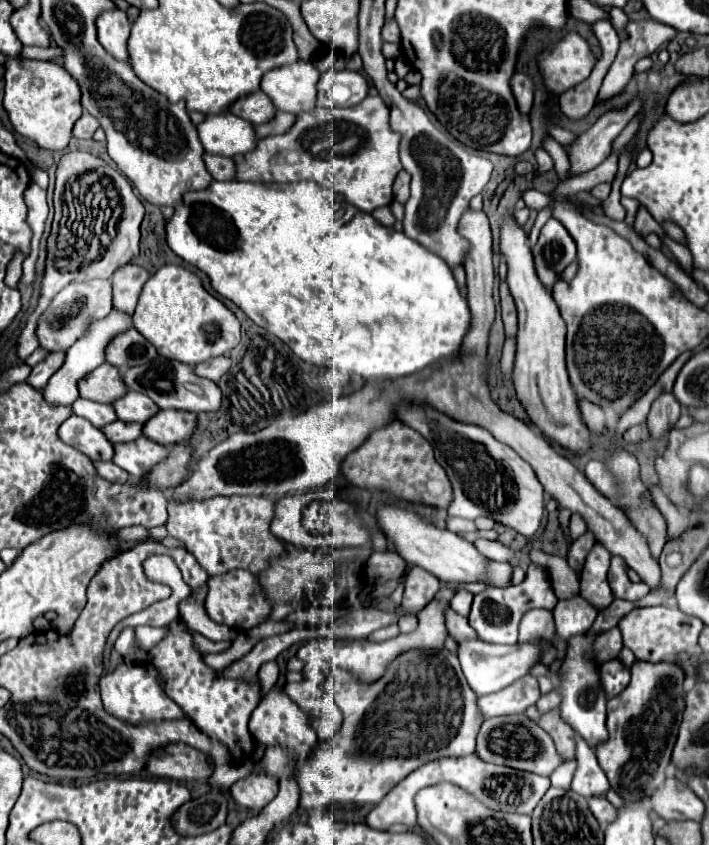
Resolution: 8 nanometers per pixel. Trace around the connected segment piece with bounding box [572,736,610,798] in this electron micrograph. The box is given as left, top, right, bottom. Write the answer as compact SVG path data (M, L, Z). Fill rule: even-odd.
M580 736L576 738L576 760L578 768L572 780L572 790L584 798L590 798L594 794L606 794L610 790L608 778L600 768L594 750Z

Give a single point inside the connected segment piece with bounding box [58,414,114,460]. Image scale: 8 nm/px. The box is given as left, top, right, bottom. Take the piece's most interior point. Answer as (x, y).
(75, 431)

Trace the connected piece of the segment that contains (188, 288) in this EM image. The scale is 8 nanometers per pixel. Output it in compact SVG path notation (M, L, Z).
M162 266L148 278L132 316L134 328L156 346L158 354L184 364L198 364L226 356L240 342L240 322L214 296L210 296L196 274L182 266Z

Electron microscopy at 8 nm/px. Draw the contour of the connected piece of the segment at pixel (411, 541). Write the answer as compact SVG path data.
M392 506L380 508L378 512L378 524L386 532L386 538L394 544L396 552L406 560L412 562L428 572L432 572L440 582L450 584L474 584L484 578L484 562L490 562L486 556L482 556L474 544L462 540L450 530L438 530L436 526L420 520L416 514L408 510L398 510Z

